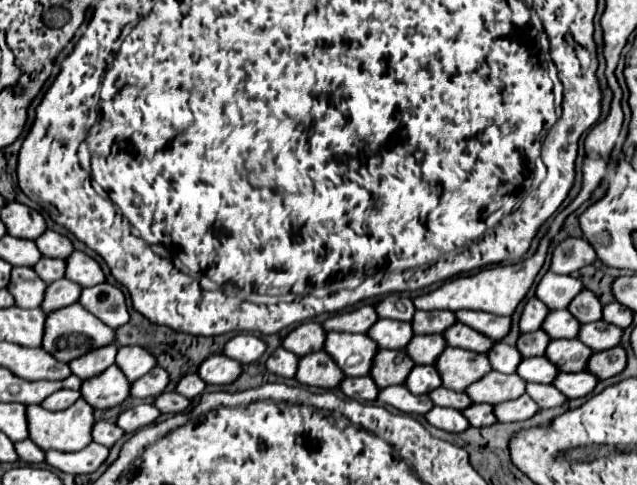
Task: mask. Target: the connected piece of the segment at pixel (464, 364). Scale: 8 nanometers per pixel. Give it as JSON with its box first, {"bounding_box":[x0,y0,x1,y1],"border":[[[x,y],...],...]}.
{"bounding_box":[435,347,491,391],"border":[[[447,347],[435,367],[439,369],[443,385],[453,391],[465,391],[471,383],[491,371],[491,363],[485,353],[473,353],[457,347]]]}

